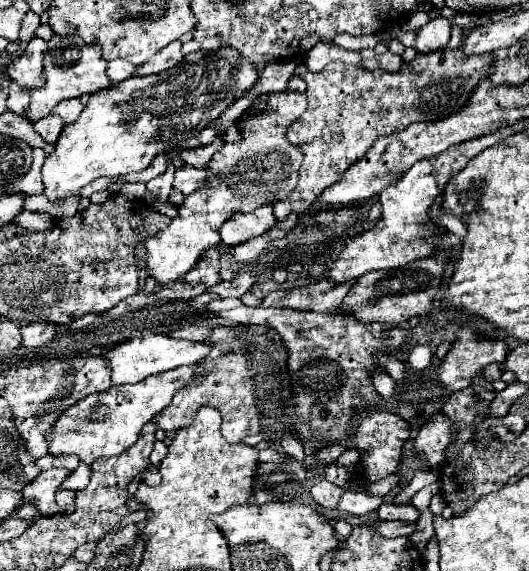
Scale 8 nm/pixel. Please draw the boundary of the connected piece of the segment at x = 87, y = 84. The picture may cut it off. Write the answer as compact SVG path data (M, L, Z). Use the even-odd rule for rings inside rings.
M53 36L49 40L49 50L45 56L45 74L47 74L47 84L39 90L27 90L31 96L31 108L29 108L29 120L35 122L63 102L71 98L79 98L83 94L95 94L103 88L111 86L111 80L107 76L107 62L103 60L101 48L87 46L81 36Z

